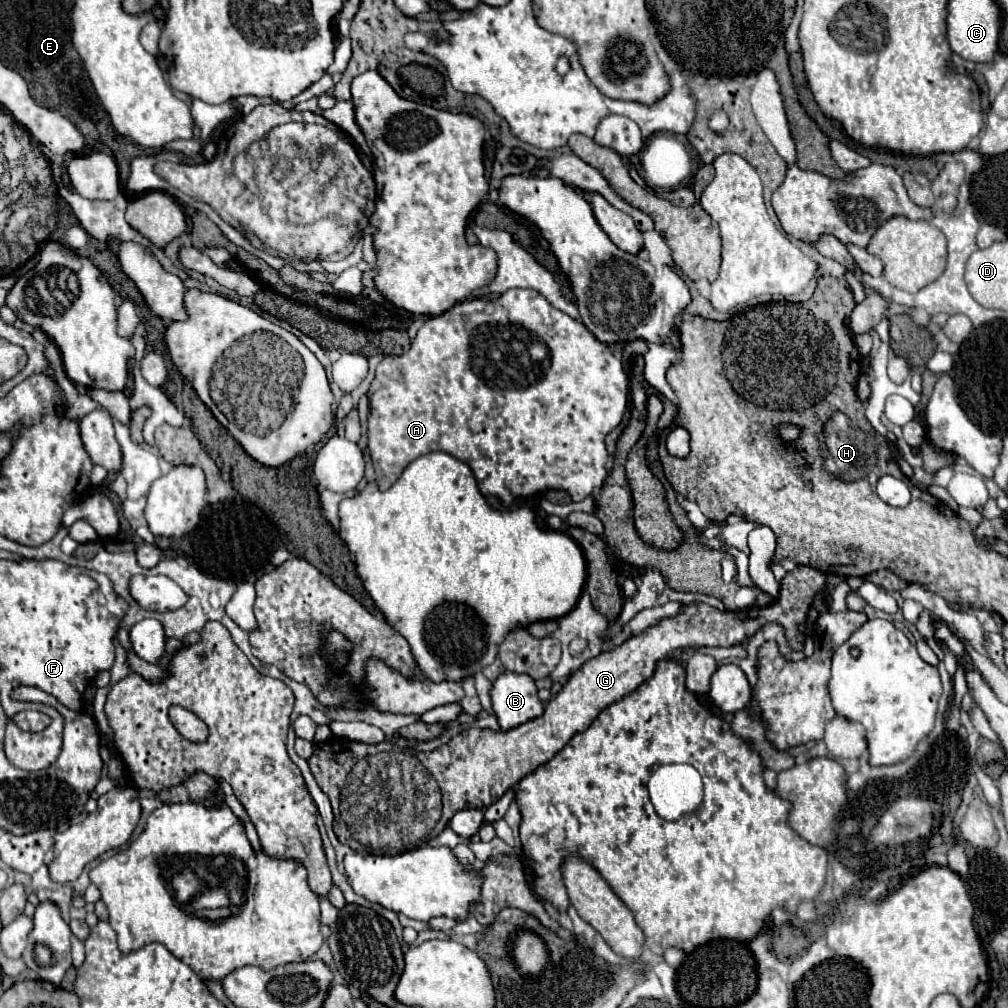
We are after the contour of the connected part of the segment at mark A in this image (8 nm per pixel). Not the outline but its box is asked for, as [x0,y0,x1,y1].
[367,288,629,504]

